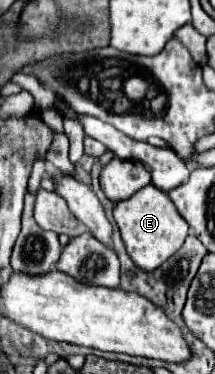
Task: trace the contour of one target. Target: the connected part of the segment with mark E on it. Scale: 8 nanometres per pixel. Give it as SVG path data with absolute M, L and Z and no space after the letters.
M152 183L148 187L142 187L130 199L118 201L114 205L114 221L122 233L128 255L144 271L160 267L172 253L176 253L182 247L188 235L188 223L182 219L182 215L168 199L168 195L154 187Z

